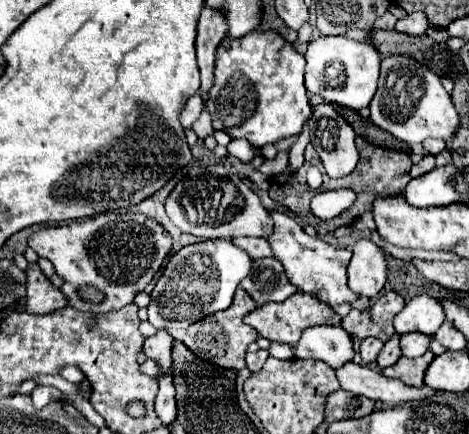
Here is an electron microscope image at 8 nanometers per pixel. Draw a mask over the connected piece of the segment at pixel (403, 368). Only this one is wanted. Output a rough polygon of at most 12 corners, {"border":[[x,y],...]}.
{"border":[[434,354],[420,358],[402,356],[384,376],[398,378],[406,386],[424,386],[424,370]]}

